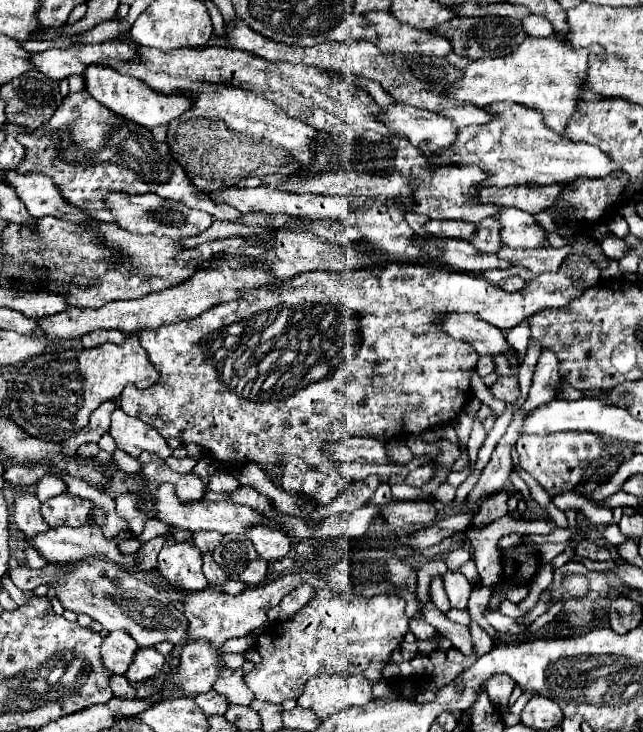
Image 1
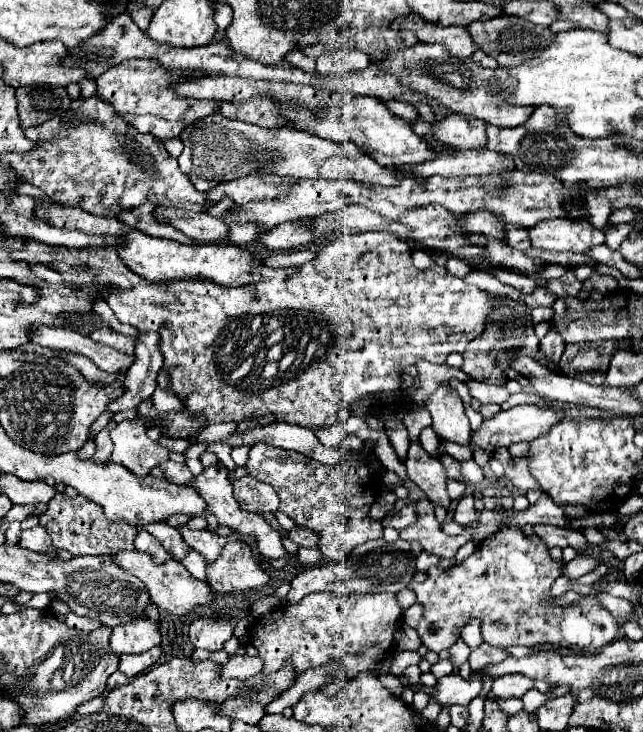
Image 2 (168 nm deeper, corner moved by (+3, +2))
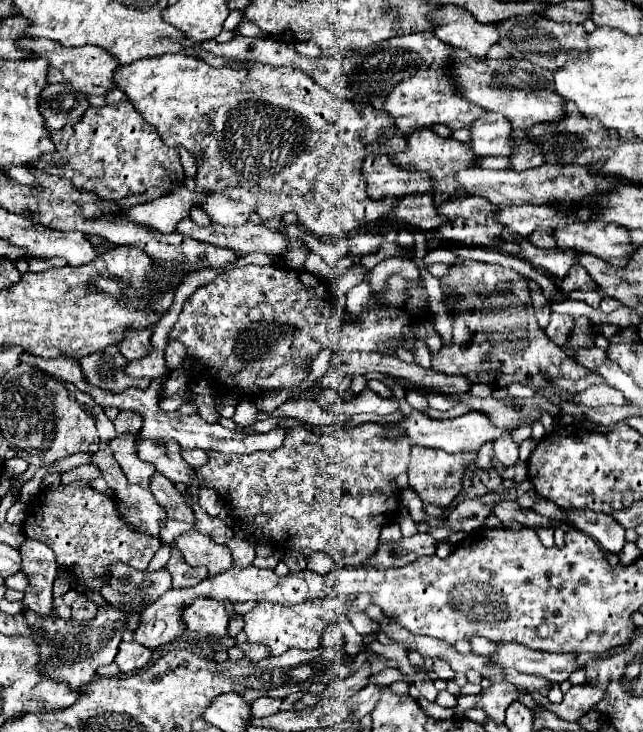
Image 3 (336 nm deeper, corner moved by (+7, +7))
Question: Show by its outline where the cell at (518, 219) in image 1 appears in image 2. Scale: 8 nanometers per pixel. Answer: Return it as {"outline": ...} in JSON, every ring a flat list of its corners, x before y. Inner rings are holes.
{"outline":[[552,218,542,220,536,226,528,228,532,248,542,250,570,250,582,254,586,248,604,244,602,230,596,230,586,220,566,220]]}

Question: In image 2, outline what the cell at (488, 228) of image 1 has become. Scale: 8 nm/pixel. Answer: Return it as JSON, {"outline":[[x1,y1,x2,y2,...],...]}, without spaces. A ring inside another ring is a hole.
{"outline":[[506,226,502,240,506,242,506,246,510,246,514,250,528,250,530,248,530,240,526,236,524,226]]}

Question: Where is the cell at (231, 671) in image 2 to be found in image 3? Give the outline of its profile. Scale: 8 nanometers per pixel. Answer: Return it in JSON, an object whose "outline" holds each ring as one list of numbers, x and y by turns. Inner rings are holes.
{"outline":[[246,641,246,643,238,643,238,647,240,647,240,649,244,649,246,659,250,659,250,661,254,661,254,663,270,655,268,647,266,647,266,645,262,645,262,643,250,643,250,641]]}

